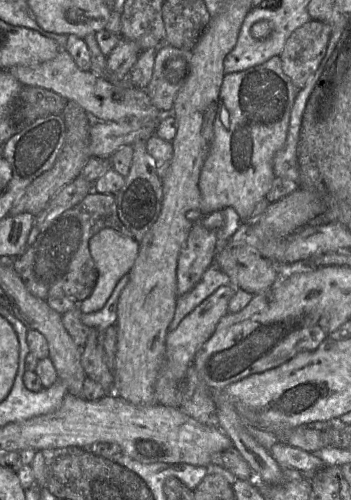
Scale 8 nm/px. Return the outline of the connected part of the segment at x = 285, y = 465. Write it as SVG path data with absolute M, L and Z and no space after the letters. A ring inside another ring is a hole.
M283 442L274 444L269 449L269 453L282 469L295 469L304 472L319 471L327 467L322 460L313 453L289 446Z

